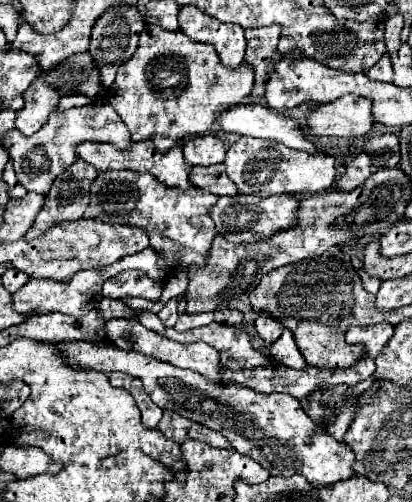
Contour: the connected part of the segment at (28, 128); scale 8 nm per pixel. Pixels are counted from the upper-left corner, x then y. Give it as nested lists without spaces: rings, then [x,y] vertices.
[[[36,74],[30,88],[24,92],[24,108],[16,112],[16,130],[24,136],[38,132],[46,124],[48,114],[58,108],[58,100],[60,92],[44,80],[44,74]]]

